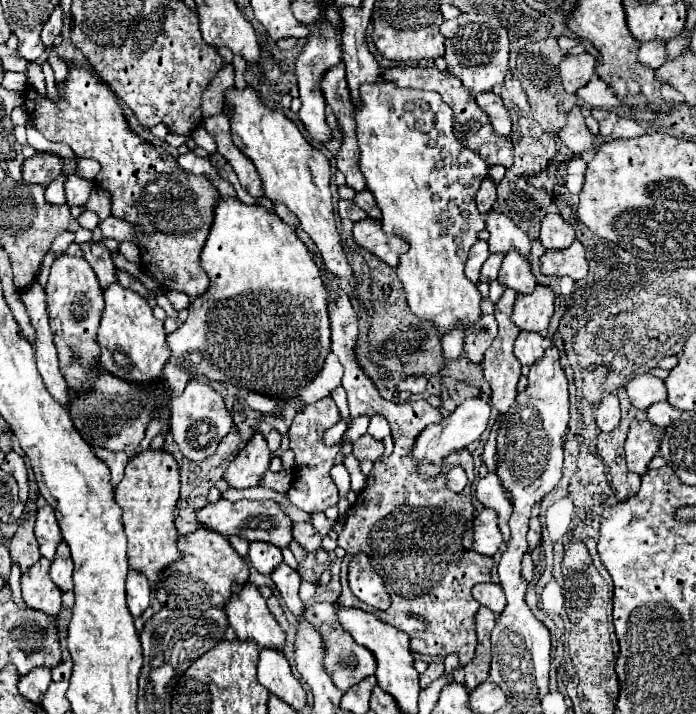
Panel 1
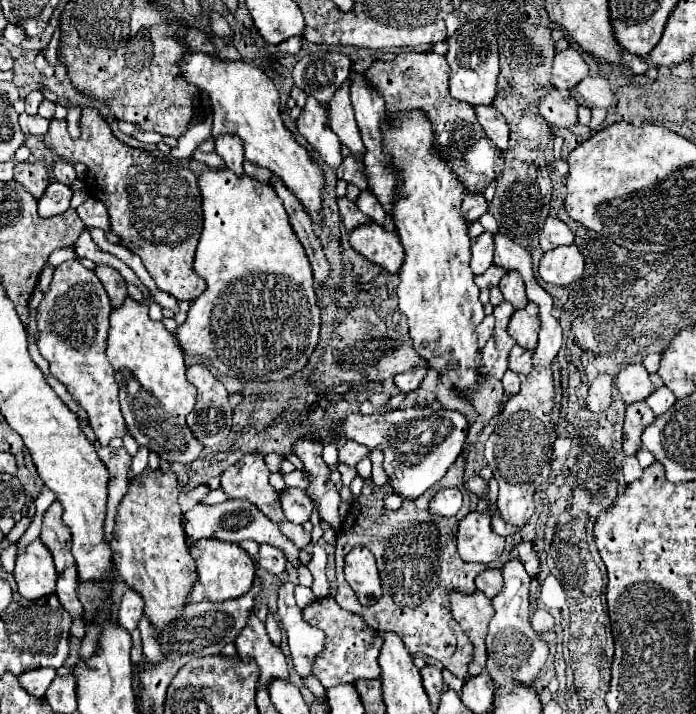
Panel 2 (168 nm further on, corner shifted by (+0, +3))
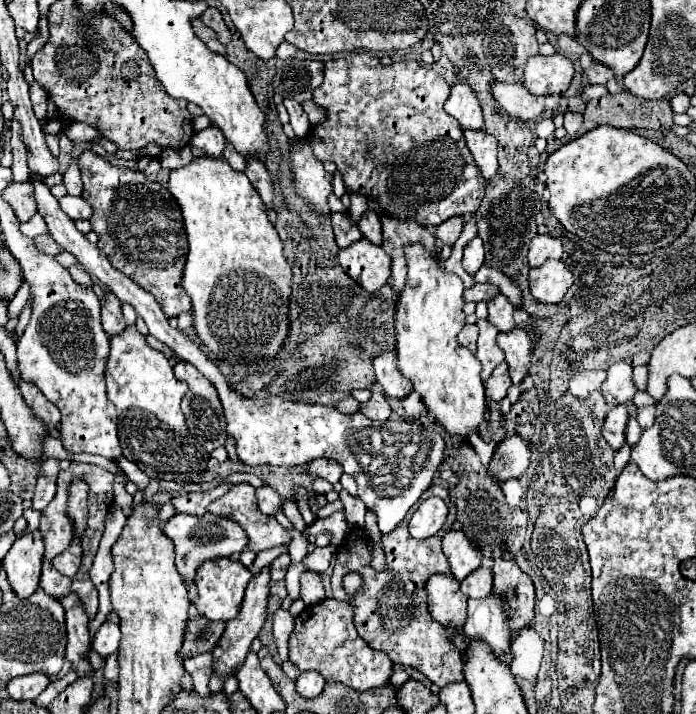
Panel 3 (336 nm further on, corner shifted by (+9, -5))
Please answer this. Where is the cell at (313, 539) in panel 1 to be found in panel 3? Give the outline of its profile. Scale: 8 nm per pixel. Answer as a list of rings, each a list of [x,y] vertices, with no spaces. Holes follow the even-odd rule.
[[[235,483],[231,489],[207,505],[207,511],[235,519],[249,537],[249,549],[261,551],[281,545],[291,545],[291,535],[283,529],[275,517],[261,513],[255,497],[255,487],[249,483]]]

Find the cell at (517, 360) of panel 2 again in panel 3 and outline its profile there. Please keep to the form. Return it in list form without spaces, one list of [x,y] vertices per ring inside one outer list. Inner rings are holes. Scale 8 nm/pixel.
[[[499,363],[495,371],[491,373],[489,381],[485,383],[485,393],[491,397],[491,401],[501,401],[507,395],[507,389],[511,387],[511,377],[509,377],[509,367],[507,363]]]

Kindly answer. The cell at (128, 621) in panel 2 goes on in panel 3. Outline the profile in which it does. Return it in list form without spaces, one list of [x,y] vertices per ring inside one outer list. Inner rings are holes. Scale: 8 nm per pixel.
[[[103,623],[101,629],[97,631],[95,639],[93,639],[93,649],[101,655],[107,657],[111,653],[115,653],[119,649],[119,625],[117,623]]]

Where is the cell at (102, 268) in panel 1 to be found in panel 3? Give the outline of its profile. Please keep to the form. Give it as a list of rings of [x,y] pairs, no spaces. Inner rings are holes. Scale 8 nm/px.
[[[105,289],[105,297],[101,301],[101,323],[109,335],[117,335],[127,327],[121,313],[121,301],[109,289]]]

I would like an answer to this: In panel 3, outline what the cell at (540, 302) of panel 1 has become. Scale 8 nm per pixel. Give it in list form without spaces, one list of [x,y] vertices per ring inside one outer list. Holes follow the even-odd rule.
[[[515,327],[507,333],[497,335],[497,343],[505,353],[505,361],[509,365],[511,381],[517,385],[529,373],[531,365],[531,337],[525,329]]]

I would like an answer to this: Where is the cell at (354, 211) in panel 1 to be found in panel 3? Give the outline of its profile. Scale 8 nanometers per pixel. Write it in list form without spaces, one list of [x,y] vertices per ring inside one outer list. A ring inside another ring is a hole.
[[[331,213],[331,225],[333,225],[333,233],[335,233],[335,241],[337,245],[343,249],[355,241],[359,241],[363,235],[357,229],[357,223],[349,217],[349,213]]]

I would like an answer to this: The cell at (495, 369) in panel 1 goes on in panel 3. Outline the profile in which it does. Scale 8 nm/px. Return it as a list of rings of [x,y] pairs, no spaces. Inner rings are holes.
[[[487,319],[477,321],[479,327],[479,341],[477,341],[477,359],[483,363],[481,379],[487,381],[491,377],[491,371],[503,361],[503,351],[497,345],[495,337],[499,331],[495,331],[495,325],[491,325]]]

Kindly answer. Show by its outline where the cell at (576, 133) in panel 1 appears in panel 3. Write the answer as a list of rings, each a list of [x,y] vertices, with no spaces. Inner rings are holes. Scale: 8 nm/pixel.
[[[495,81],[493,95],[499,101],[499,105],[517,119],[531,121],[545,113],[545,97],[537,97],[537,95],[529,93],[523,85]]]

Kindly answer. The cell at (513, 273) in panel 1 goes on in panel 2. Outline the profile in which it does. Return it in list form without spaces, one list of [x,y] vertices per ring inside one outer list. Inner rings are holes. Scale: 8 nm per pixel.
[[[508,271],[508,275],[500,281],[500,291],[504,295],[504,301],[512,303],[514,309],[522,309],[528,303],[526,293],[524,293],[524,281],[514,271]]]

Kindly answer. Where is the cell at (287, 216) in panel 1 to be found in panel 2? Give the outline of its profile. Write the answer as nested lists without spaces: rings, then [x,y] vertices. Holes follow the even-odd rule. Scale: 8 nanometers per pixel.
[[[244,160],[243,162],[243,168],[245,173],[252,177],[253,179],[256,179],[258,181],[264,181],[266,183],[270,183],[271,185],[271,177],[272,177],[272,172],[269,171],[266,168],[259,167],[253,163],[251,163],[248,160]]]

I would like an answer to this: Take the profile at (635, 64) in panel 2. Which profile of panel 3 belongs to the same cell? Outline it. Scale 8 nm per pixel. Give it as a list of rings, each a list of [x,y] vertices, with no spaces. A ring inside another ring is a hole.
[[[597,63],[595,67],[585,71],[585,77],[589,79],[589,83],[603,83],[603,85],[607,85],[611,79],[615,79],[615,73],[611,71],[611,67],[607,67],[603,63]]]

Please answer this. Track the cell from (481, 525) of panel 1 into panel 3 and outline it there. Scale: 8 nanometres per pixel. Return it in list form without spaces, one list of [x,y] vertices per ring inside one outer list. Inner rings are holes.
[[[447,531],[443,535],[443,553],[457,581],[463,581],[469,573],[481,567],[483,561],[481,551],[461,531]]]

